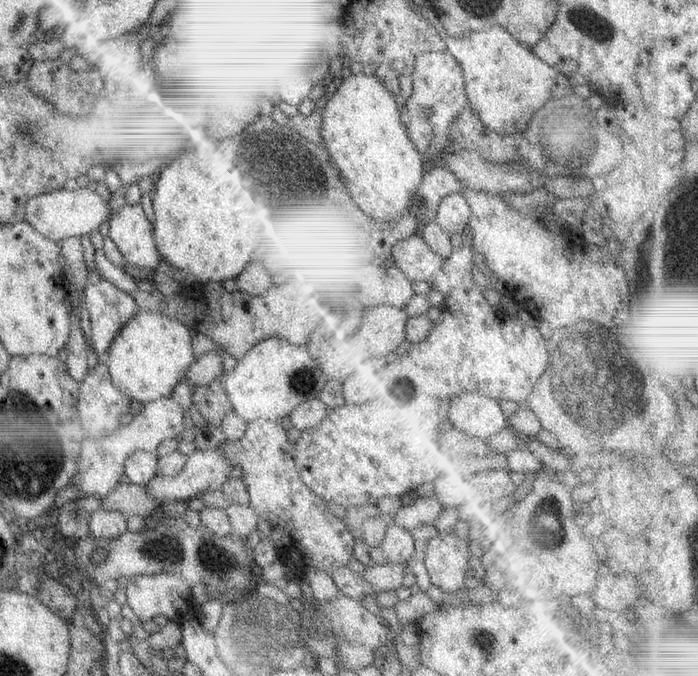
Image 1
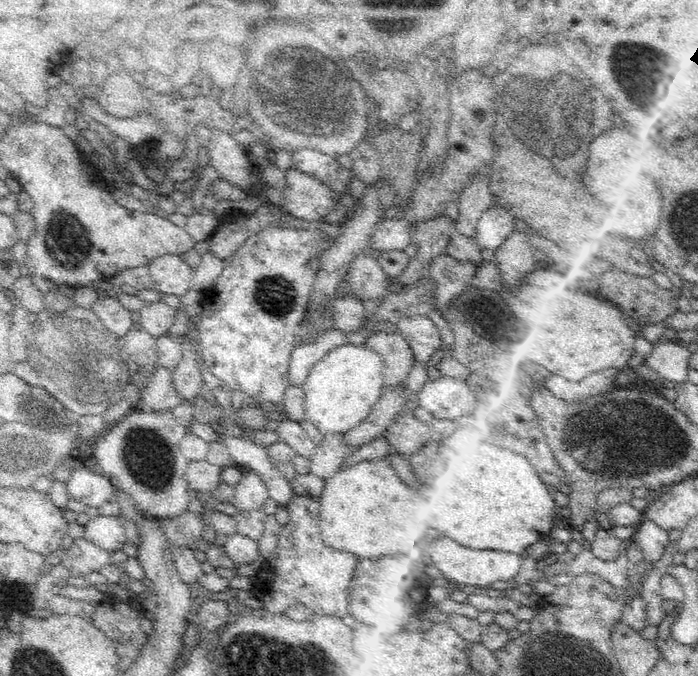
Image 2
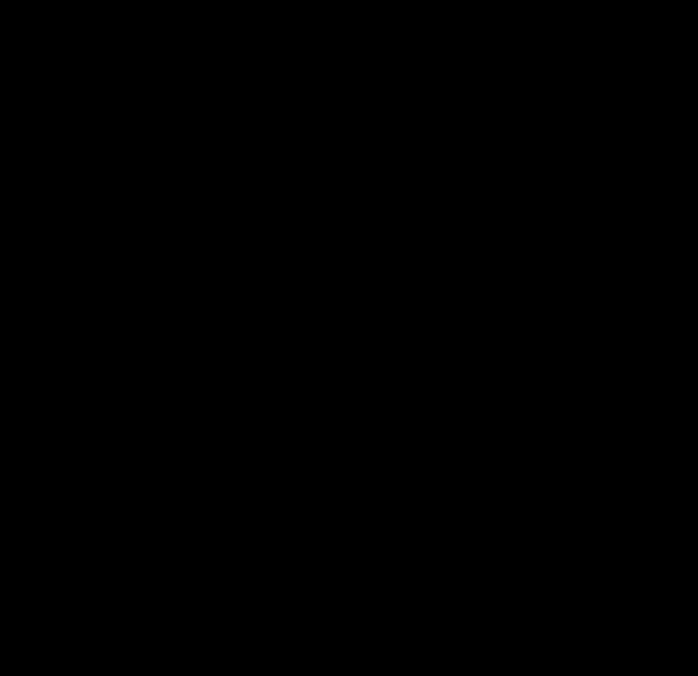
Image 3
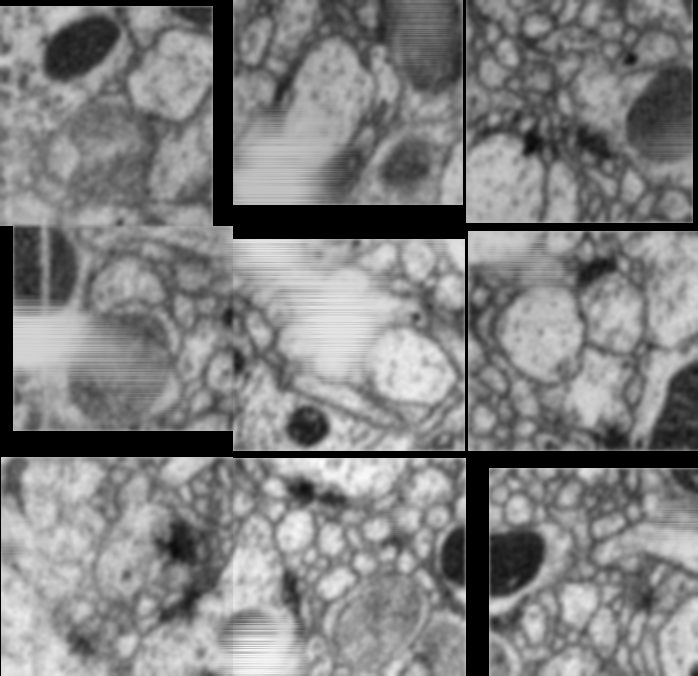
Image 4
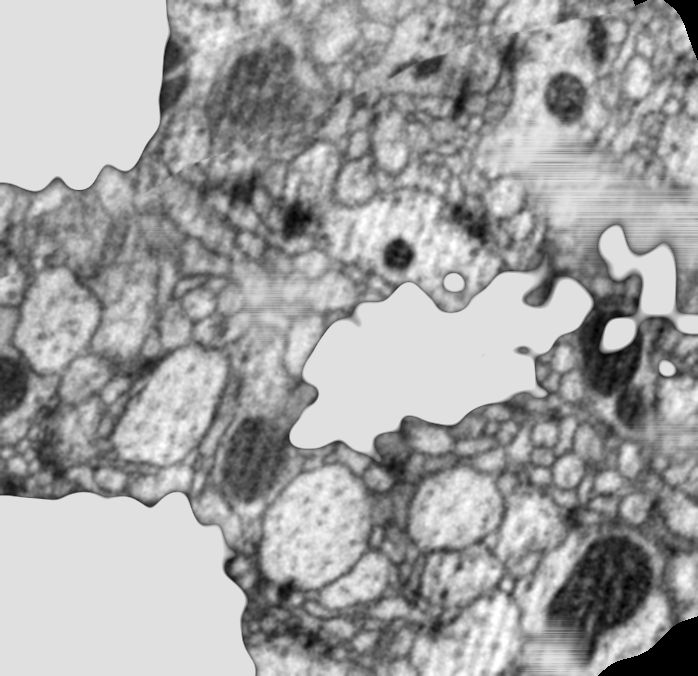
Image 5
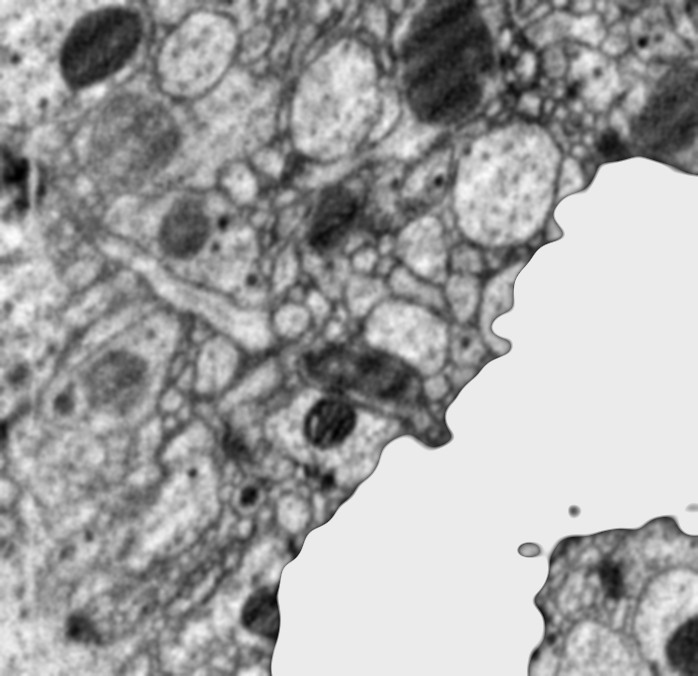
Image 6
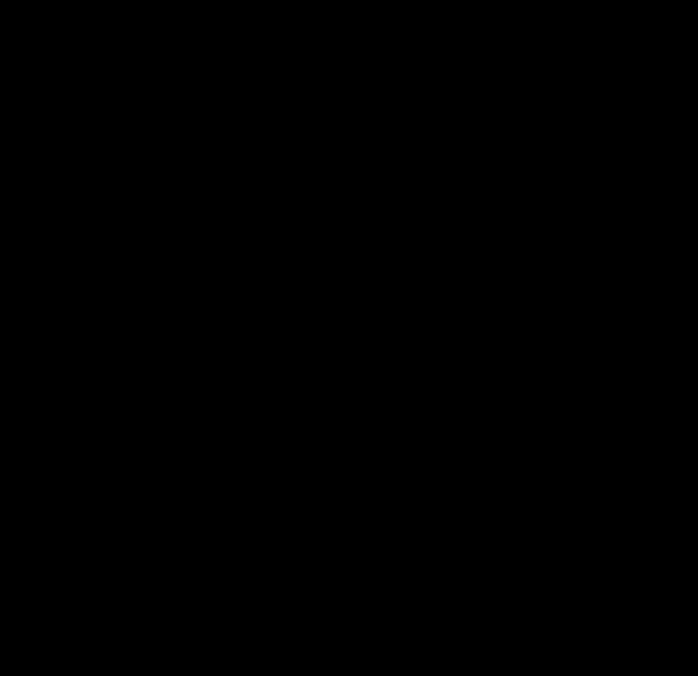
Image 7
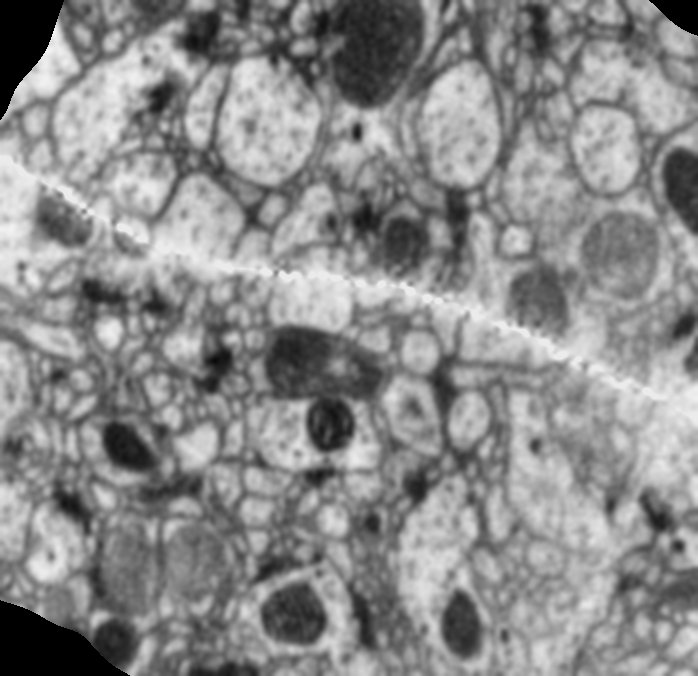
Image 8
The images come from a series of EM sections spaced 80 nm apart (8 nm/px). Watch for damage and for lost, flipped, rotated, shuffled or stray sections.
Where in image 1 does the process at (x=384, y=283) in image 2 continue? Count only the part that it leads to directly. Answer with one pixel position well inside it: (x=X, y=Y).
(x=381, y=329)

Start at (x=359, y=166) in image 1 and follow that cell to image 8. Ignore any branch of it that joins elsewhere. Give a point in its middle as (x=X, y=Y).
(x=457, y=125)

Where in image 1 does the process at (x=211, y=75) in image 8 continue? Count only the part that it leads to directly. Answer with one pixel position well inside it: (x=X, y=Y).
(x=129, y=230)

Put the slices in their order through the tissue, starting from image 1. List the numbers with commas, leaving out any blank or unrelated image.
1, 5, 4, 2, 6, 8

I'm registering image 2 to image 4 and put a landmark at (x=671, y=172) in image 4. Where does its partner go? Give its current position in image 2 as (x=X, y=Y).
(x=507, y=675)

